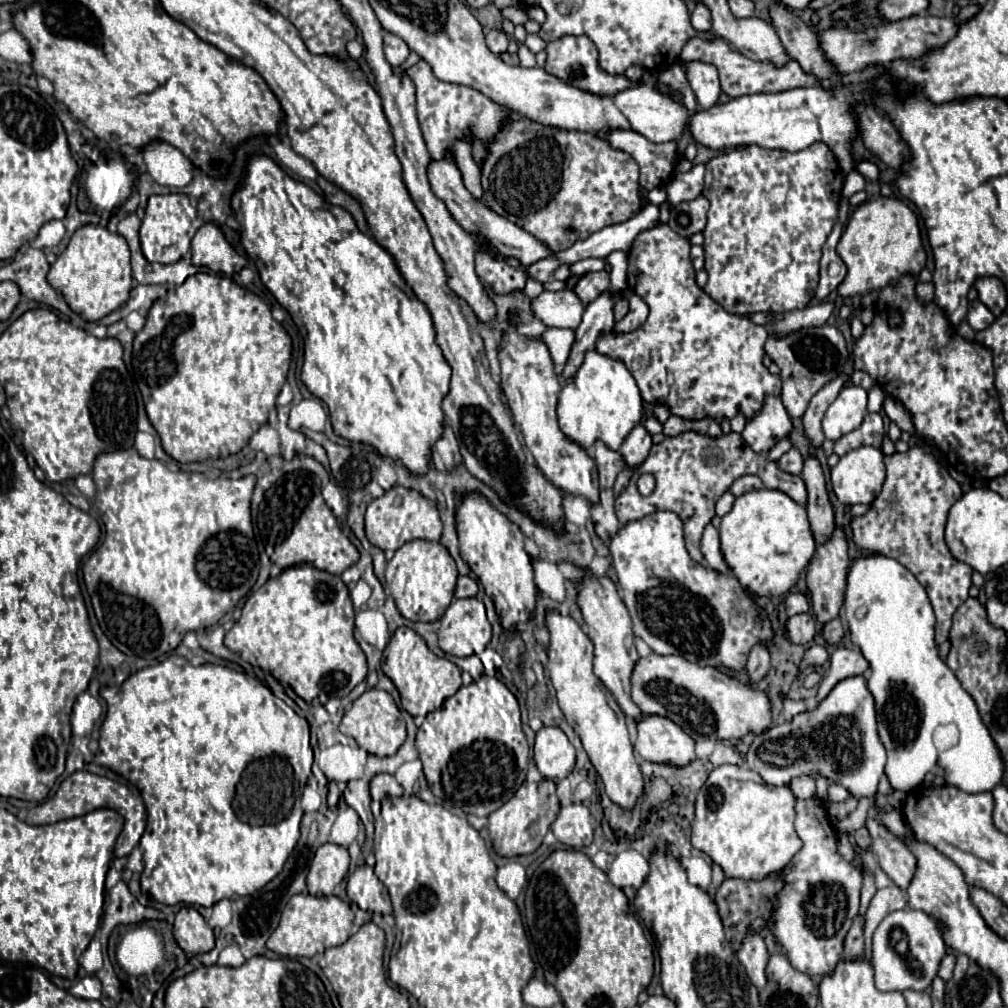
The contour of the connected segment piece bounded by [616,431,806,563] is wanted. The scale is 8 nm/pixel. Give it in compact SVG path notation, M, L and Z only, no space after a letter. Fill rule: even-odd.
M686 431L686 433L680 433L676 437L666 437L658 445L652 445L650 455L638 467L638 471L632 475L632 479L630 479L628 487L624 489L624 493L616 499L616 515L618 515L620 523L624 525L624 523L628 523L632 519L640 519L644 515L650 515L650 513L654 513L658 509L674 511L684 523L686 549L688 549L690 557L696 563L704 563L704 557L700 553L700 535L702 535L704 527L714 517L716 501L742 475L758 475L768 489L784 491L786 495L790 495L800 505L806 503L806 487L804 487L802 477L788 475L786 471L780 471L778 461L770 461L768 453L752 451L744 443L740 433L730 431L728 435L722 435L722 437L710 437L710 435L700 435L696 431ZM714 447L718 447L720 461L724 459L724 463L706 463L702 459L704 451L714 449ZM642 473L650 473L656 479L656 489L648 497L642 497L638 493L638 489L636 489L636 481L638 481L638 477Z

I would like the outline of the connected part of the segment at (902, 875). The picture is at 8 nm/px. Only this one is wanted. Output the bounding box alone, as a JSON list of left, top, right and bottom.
[866,817,916,889]

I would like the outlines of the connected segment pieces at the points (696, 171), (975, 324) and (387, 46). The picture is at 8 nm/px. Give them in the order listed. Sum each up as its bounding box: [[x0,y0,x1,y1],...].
[[666,163,704,205],[966,299,996,331],[384,33,410,67]]

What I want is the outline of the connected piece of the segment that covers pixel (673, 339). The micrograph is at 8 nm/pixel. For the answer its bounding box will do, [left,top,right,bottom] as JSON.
[596,223,780,423]

